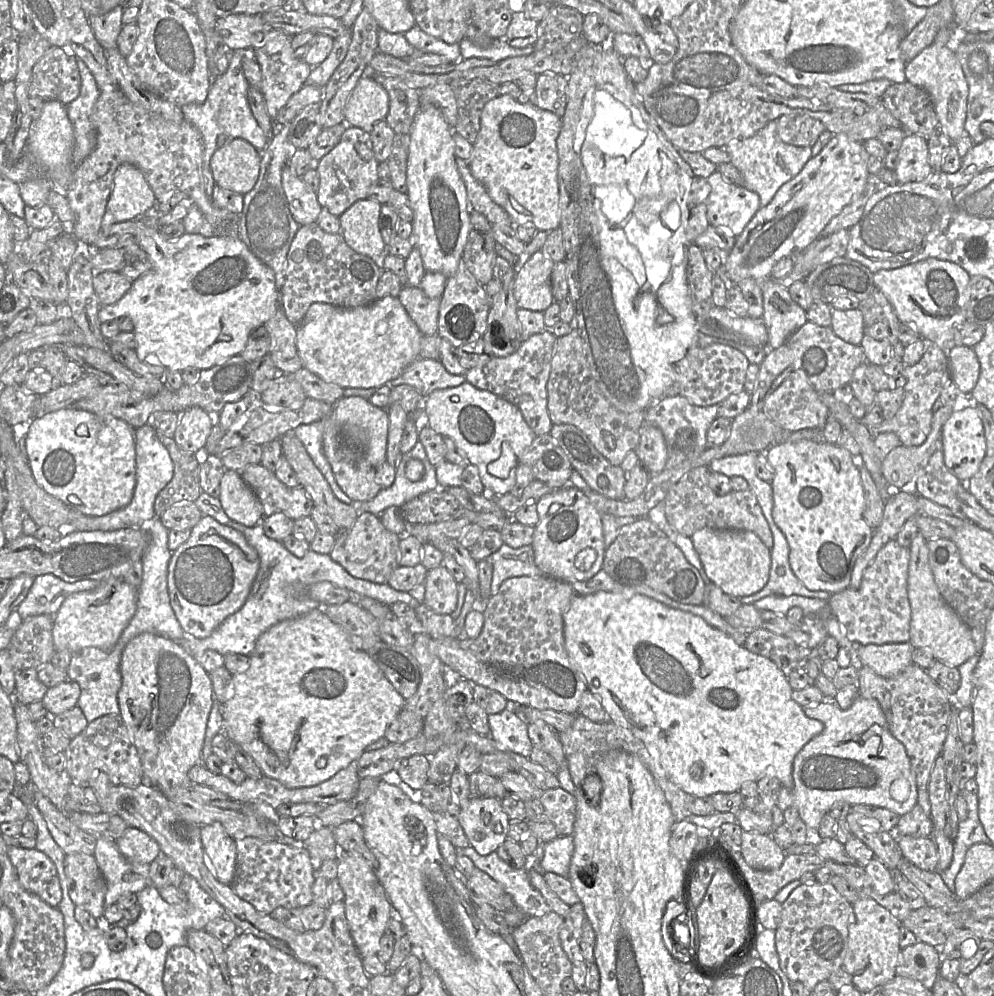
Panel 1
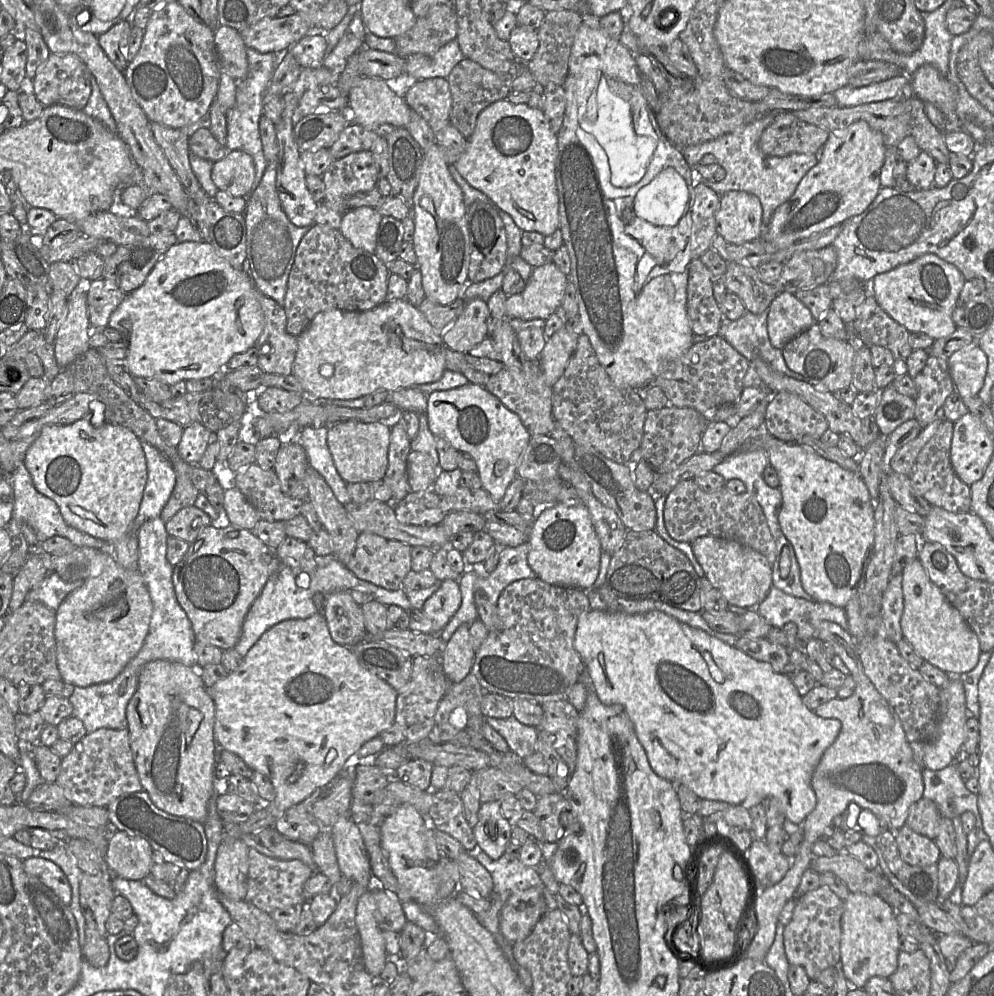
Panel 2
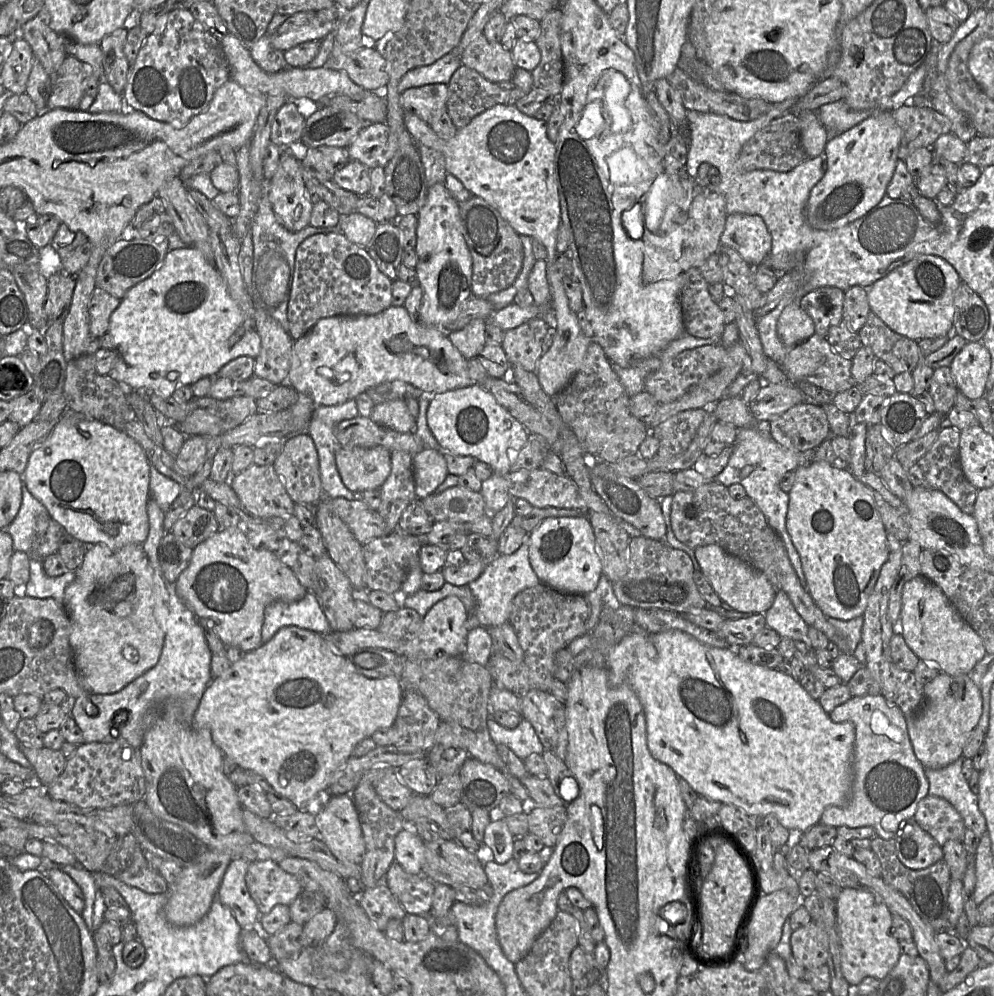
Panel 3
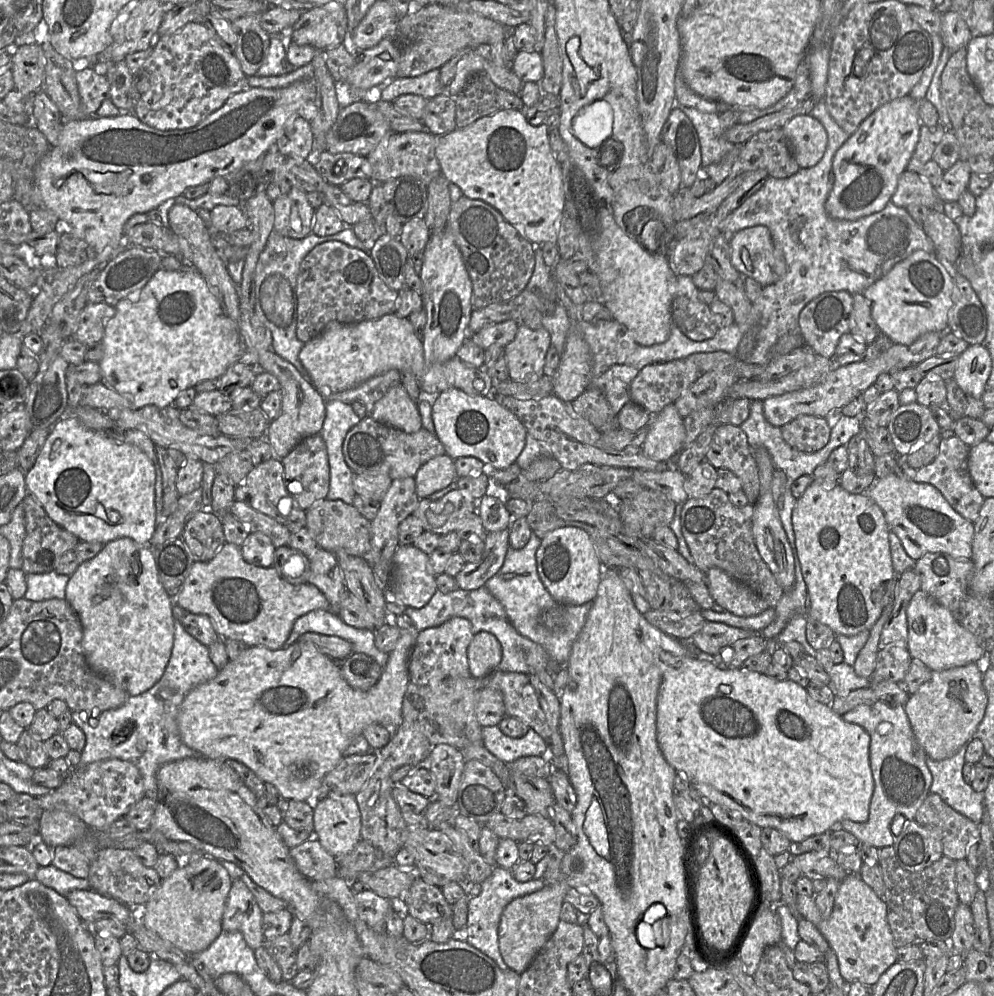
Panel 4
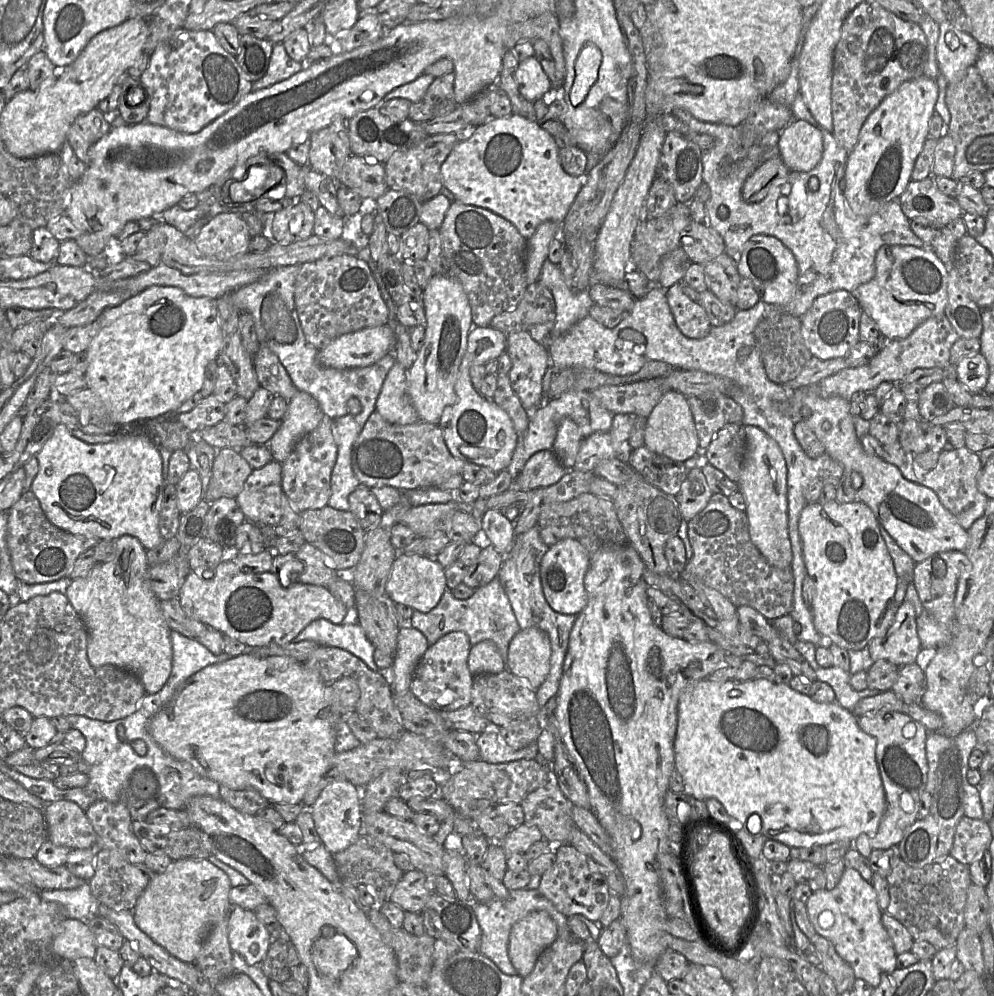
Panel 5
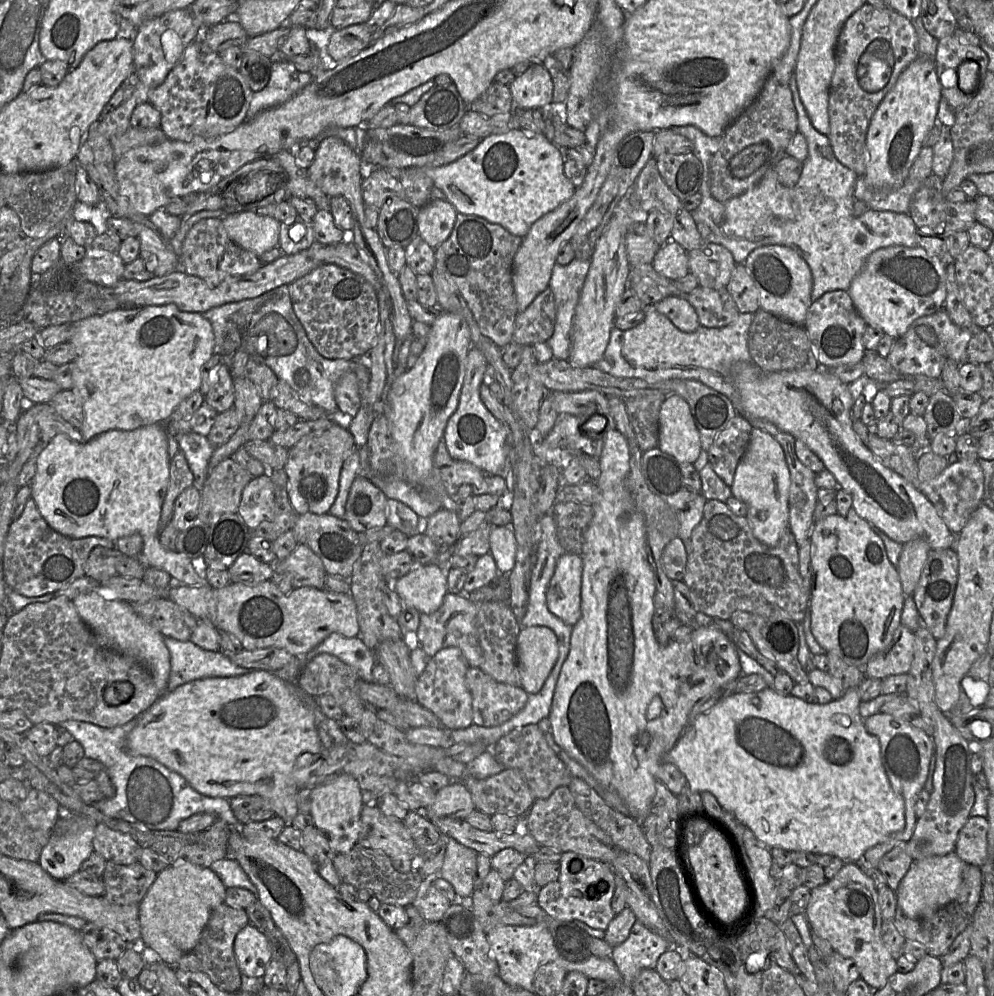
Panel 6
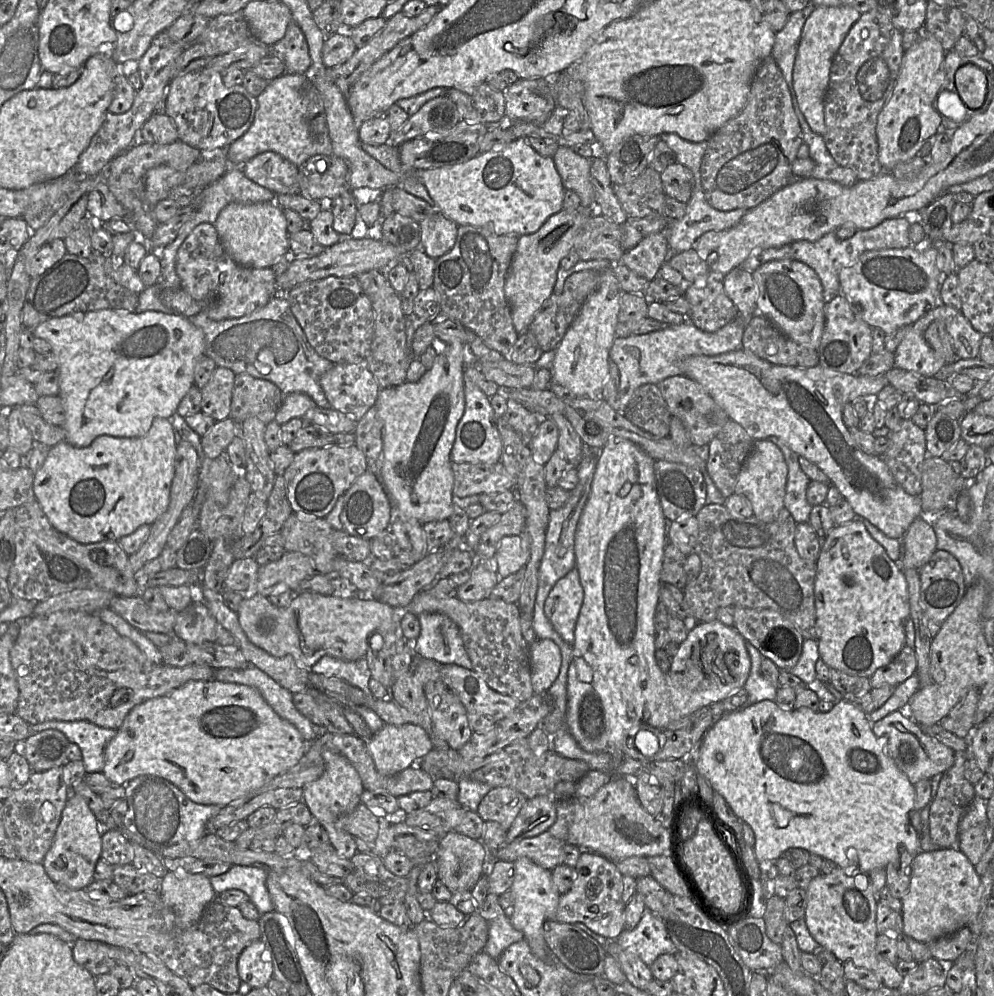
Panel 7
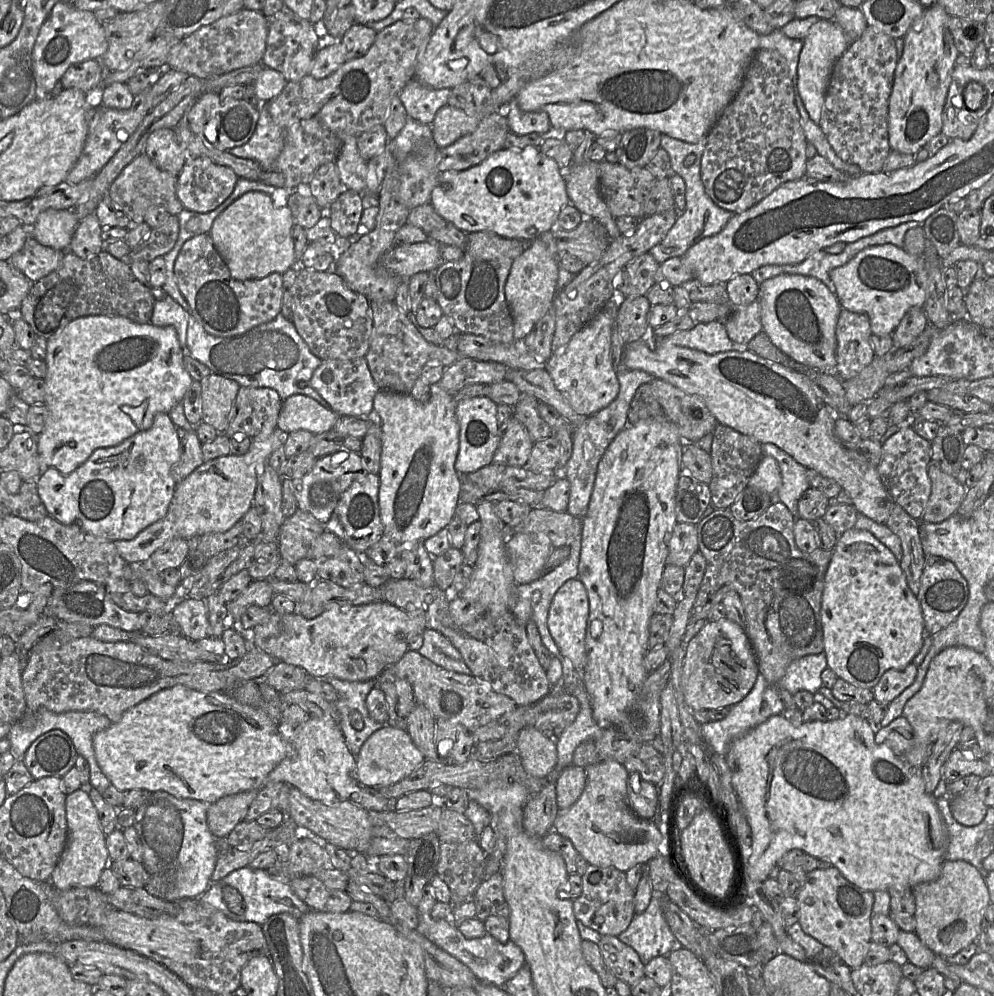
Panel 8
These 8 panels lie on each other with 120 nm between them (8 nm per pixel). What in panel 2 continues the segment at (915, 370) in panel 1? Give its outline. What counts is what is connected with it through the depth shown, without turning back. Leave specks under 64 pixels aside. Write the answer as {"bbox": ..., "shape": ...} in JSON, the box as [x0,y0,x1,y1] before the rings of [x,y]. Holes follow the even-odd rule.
{"bbox":[913,355,955,428],"shape":[[[929,355],[925,367],[913,378],[913,382],[917,388],[917,397],[914,399],[914,419],[922,428],[925,428],[936,418],[944,418],[941,412],[942,406],[947,397],[955,392],[954,383],[948,368],[948,359]]]}

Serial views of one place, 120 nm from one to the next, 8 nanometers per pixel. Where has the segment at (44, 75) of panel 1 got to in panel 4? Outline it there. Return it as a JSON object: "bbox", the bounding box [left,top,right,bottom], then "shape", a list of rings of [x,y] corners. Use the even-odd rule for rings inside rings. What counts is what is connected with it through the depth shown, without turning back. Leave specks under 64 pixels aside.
{"bbox":[75,66,110,115],"shape":[[[91,66],[75,74],[81,101],[81,112],[95,115],[102,102],[110,97],[110,85],[105,75],[99,74]]]}

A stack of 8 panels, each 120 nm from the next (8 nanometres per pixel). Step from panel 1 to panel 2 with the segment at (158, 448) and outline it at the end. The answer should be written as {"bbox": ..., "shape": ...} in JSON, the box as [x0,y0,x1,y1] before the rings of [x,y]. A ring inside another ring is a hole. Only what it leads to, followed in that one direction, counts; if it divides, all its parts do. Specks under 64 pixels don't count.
{"bbox":[7,440,176,552],"shape":[[[140,440],[147,463],[147,482],[138,514],[133,522],[135,533],[146,521],[160,517],[176,484],[176,474],[170,461],[153,445]],[[24,463],[20,465],[12,474],[10,474],[9,481],[14,491],[14,509],[12,518],[7,524],[7,529],[12,537],[20,535],[23,526],[27,525],[33,529],[40,542],[43,542],[52,536],[58,535],[66,537],[76,546],[91,547],[110,552],[110,546],[106,541],[86,534],[65,522],[55,501],[43,495],[36,489],[33,484],[32,477],[26,469]]]}

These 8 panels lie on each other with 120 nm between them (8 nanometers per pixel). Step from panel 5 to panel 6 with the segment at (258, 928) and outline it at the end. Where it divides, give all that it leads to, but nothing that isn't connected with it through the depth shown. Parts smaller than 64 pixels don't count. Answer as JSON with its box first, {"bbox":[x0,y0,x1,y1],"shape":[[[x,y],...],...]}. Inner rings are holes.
{"bbox":[234,923,272,977],"shape":[[[252,923],[241,929],[235,937],[234,953],[241,974],[262,977],[272,959],[268,940]]]}

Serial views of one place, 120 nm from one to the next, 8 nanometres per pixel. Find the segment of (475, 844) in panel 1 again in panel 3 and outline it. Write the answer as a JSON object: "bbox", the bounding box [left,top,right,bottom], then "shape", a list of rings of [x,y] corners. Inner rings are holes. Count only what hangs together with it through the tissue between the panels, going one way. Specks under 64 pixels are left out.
{"bbox":[483,814,515,864],"shape":[[[495,814],[484,831],[483,844],[492,851],[492,858],[498,864],[505,864],[513,858],[515,837],[509,831],[502,816]]]}

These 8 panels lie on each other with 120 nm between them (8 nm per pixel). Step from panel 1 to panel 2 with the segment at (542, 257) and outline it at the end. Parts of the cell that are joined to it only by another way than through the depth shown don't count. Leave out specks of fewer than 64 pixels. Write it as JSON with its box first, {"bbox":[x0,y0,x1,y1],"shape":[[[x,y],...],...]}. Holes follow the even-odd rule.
{"bbox":[506,263,568,320],"shape":[[[554,263],[533,267],[530,277],[525,281],[525,288],[519,294],[506,298],[506,316],[509,319],[545,320],[557,312],[563,302],[568,276],[565,275]]]}

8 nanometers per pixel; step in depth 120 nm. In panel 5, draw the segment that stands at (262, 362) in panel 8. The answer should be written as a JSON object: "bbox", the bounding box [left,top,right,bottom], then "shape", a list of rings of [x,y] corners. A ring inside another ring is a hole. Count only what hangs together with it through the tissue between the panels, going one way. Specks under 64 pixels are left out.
{"bbox":[229,264,396,429],"shape":[[[298,264],[271,268],[258,281],[230,293],[229,300],[239,312],[248,312],[253,316],[259,343],[269,347],[297,389],[314,397],[326,416],[332,419],[347,415],[347,401],[351,397],[358,398],[361,412],[354,419],[362,429],[375,411],[385,378],[396,362],[395,347],[392,352],[365,367],[336,369],[323,366],[318,360],[319,350],[306,340],[295,305],[295,282],[299,269]]]}

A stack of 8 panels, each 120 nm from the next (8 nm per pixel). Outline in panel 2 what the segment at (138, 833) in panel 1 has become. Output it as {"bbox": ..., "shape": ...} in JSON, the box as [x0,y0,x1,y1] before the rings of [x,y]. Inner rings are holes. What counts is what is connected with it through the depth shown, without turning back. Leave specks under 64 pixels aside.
{"bbox":[105,830,153,880],"shape":[[[116,830],[109,837],[105,861],[114,877],[143,880],[150,875],[153,854],[145,839]]]}

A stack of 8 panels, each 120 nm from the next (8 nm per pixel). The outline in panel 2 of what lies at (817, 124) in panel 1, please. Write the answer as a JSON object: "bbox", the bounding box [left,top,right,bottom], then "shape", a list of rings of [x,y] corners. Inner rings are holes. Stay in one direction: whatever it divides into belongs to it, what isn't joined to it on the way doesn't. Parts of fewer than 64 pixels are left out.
{"bbox":[759,112,829,156],"shape":[[[778,112],[775,120],[762,132],[759,148],[767,156],[815,154],[829,135],[826,129],[800,120],[793,112]]]}

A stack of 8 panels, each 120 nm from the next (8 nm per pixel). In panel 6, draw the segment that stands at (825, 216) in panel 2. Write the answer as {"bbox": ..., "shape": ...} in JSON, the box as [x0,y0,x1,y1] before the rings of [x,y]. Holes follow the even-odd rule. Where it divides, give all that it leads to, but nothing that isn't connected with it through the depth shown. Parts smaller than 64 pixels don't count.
{"bbox":[861,56,941,187],"shape":[[[919,56],[902,71],[870,120],[866,135],[866,171],[861,178],[868,187],[898,187],[906,181],[922,143],[937,119],[940,98],[941,84],[935,60]]]}

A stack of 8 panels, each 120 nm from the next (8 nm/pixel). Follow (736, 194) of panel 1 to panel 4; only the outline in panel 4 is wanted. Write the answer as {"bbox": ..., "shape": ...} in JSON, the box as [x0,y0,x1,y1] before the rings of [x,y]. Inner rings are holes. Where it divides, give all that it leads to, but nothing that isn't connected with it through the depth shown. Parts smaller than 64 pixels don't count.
{"bbox":[729,225,786,287],"shape":[[[756,225],[737,231],[729,238],[731,262],[743,277],[750,277],[763,287],[785,275],[786,262],[776,247],[770,230]]]}

